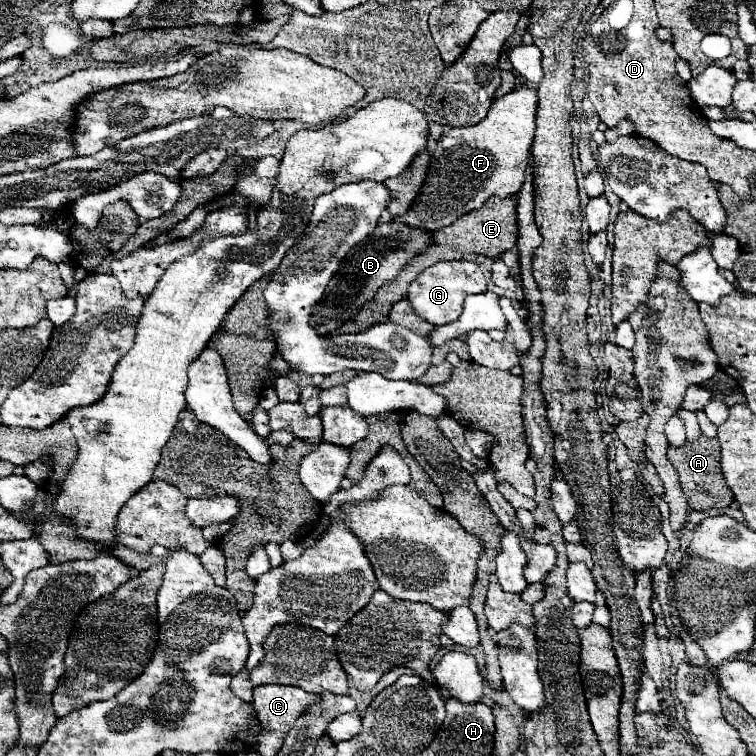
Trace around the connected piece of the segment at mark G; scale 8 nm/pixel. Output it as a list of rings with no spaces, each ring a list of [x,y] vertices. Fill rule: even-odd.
[[[440,261],[428,269],[424,269],[408,287],[408,301],[422,319],[432,325],[446,325],[460,317],[462,303],[470,293],[486,293],[488,283],[478,263],[474,261]]]

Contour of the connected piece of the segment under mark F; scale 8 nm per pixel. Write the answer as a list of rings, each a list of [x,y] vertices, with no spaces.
[[[516,87],[506,97],[492,103],[488,115],[470,127],[446,127],[444,135],[430,153],[428,177],[410,211],[396,217],[400,223],[436,231],[480,209],[492,195],[510,197],[524,185],[524,171],[530,161],[530,149],[536,129],[538,91],[534,87]]]

